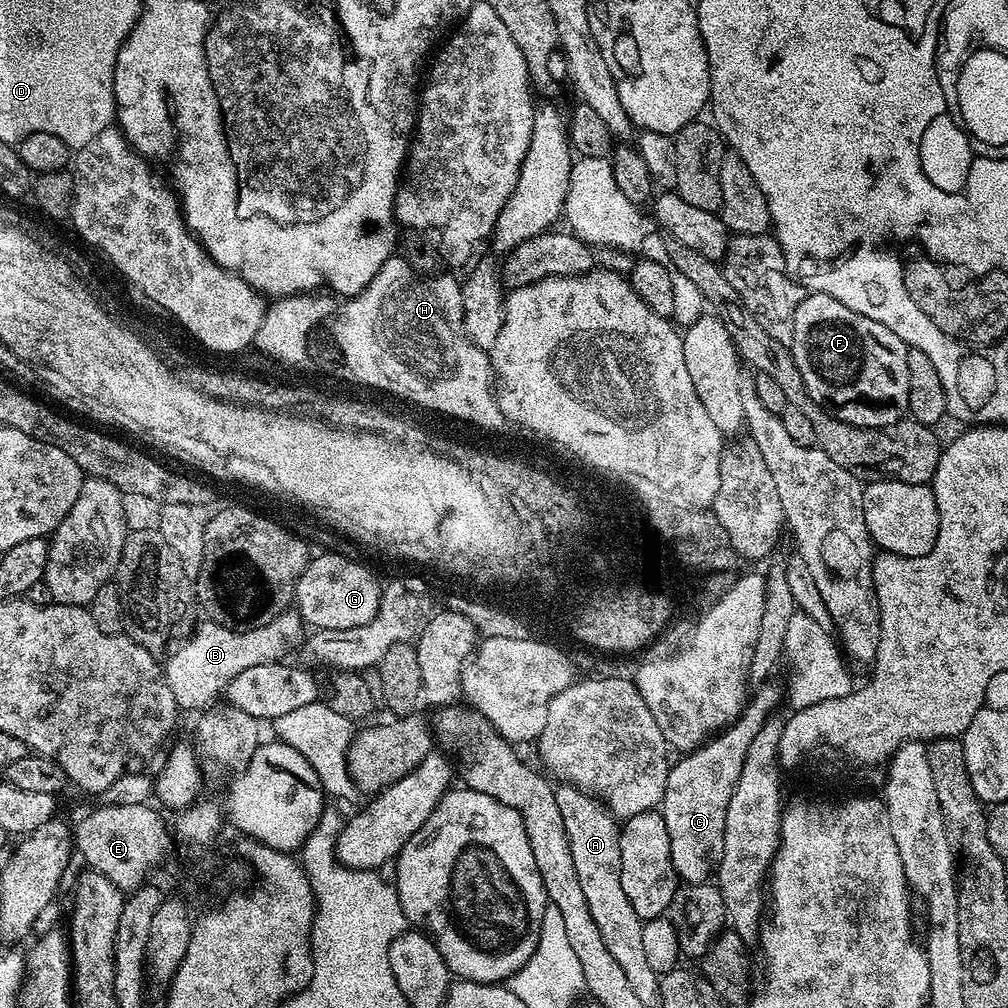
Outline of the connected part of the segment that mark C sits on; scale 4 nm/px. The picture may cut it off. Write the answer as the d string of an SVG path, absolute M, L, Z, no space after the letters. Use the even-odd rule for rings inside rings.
M757 687L753 696L751 693L750 699L723 734L701 744L696 751L681 755L680 761L677 764L675 761L668 769L662 811L666 832L670 834L674 870L688 886L705 883L719 861L726 830L726 810L730 806L734 786L738 786L738 778L746 762L746 750L750 750L750 742L754 742L758 730L762 730L765 720L769 719L768 707L776 696L775 690L768 687Z

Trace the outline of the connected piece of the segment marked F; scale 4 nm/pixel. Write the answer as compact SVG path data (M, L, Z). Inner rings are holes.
M808 292L796 305L790 351L798 366L798 374L802 374L808 396L821 406L840 408L836 409L840 419L855 428L884 428L907 413L910 386L909 375L906 374L908 349L894 330L886 330L882 322L874 322L874 318L866 318L850 310L850 306L842 306L842 302L838 302L838 298L830 298L830 294Z

